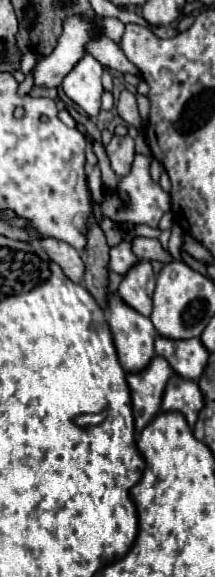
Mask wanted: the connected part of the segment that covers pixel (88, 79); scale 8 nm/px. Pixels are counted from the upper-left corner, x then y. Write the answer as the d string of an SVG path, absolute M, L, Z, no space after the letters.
M85 56L77 62L77 66L63 78L63 92L81 106L91 118L95 118L101 110L101 74L103 66L93 58Z

